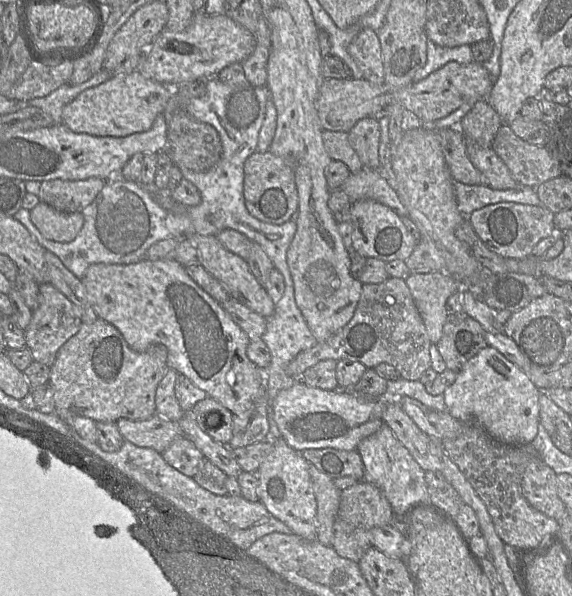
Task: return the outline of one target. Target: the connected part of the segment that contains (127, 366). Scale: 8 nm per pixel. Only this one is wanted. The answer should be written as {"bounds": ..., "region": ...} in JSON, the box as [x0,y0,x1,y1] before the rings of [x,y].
{"bounds":[49,319,168,423],"region":[[[103,319],[82,323],[79,331],[60,348],[51,366],[49,382],[53,387],[55,412],[63,420],[75,416],[113,423],[120,418],[147,420],[156,415],[155,395],[168,368],[167,356],[167,348],[162,344],[154,344],[144,352],[132,350],[120,331]]]}

